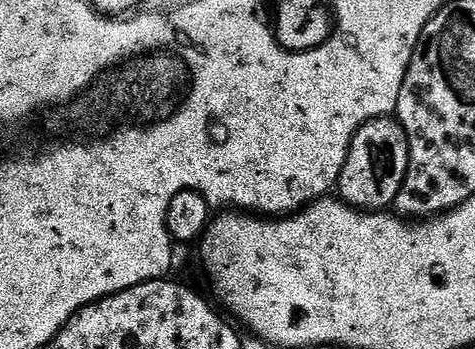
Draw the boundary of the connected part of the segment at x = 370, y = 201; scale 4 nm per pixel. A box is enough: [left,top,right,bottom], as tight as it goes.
[338,115,410,211]

